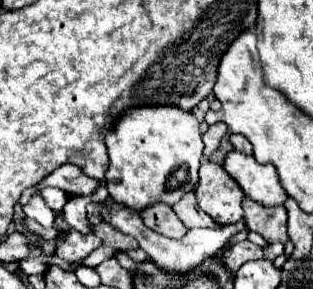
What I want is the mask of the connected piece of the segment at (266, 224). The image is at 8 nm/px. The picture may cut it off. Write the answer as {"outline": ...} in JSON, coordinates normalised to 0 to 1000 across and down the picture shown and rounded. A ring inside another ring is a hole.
{"outline":[[[776,689],[776,758],[802,799],[821,799],[853,841],[917,841],[917,730],[891,716],[840,716],[808,689]]]}

